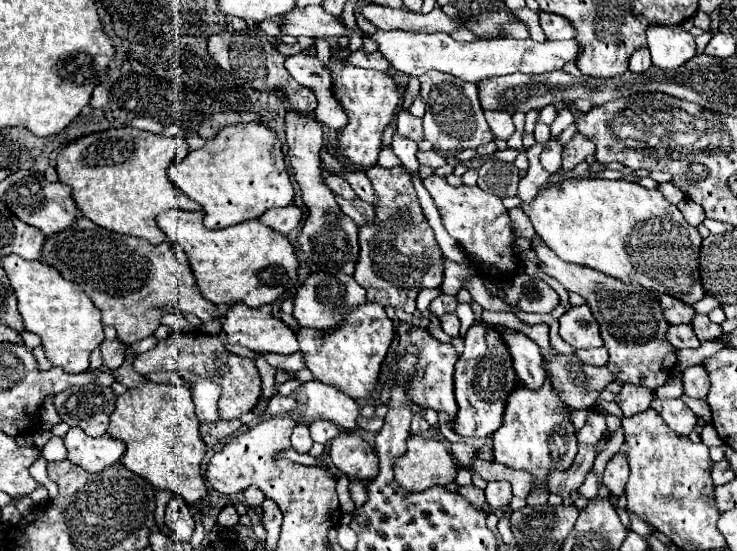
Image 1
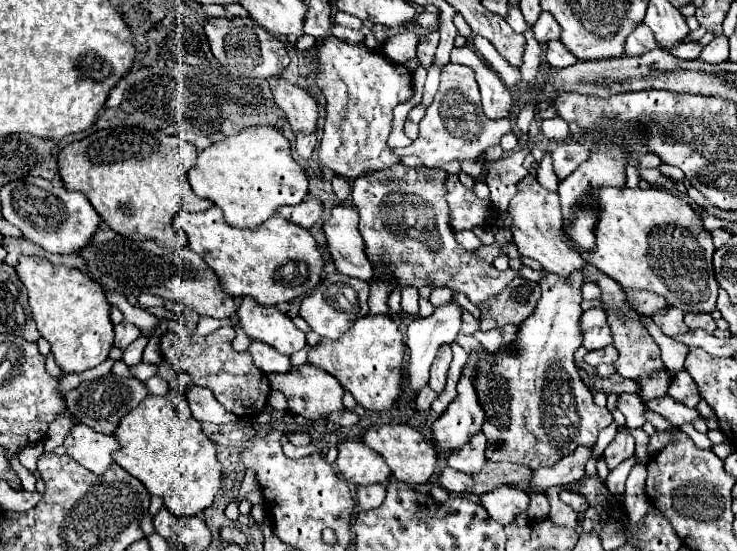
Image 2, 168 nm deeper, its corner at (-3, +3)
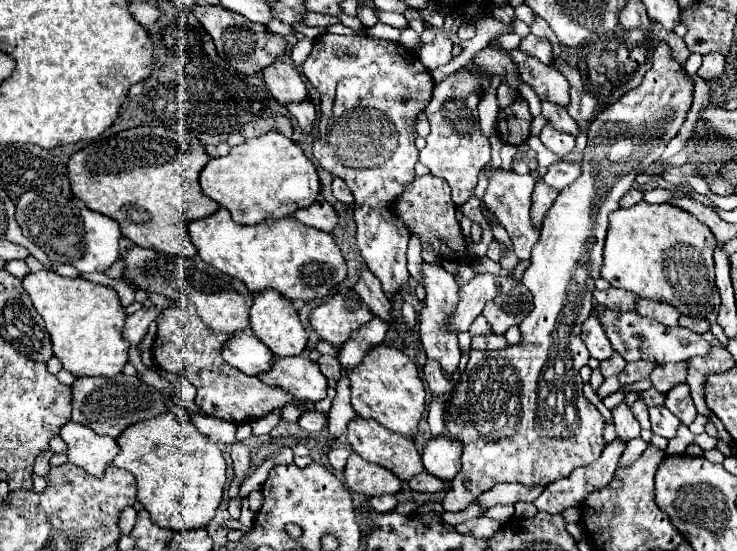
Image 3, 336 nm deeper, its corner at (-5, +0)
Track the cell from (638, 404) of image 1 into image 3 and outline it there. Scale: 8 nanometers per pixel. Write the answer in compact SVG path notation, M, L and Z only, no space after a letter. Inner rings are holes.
M677 362L677 364L659 364L659 366L655 366L655 370L653 370L653 374L651 374L653 388L659 390L661 394L669 392L669 388L673 388L673 386L685 382L687 368L689 368L687 362Z

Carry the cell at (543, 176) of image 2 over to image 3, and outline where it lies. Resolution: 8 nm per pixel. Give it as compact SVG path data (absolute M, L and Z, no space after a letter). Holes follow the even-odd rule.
M537 182L535 184L535 190L533 190L533 196L531 196L531 224L535 228L541 230L543 226L543 218L545 218L545 212L551 208L553 200L557 198L557 192L549 192L549 188L545 188L543 182Z

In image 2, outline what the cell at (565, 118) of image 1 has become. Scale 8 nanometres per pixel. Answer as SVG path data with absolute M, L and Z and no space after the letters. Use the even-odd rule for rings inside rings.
M553 117L553 119L543 121L541 129L549 141L565 141L569 137L569 127L561 117Z

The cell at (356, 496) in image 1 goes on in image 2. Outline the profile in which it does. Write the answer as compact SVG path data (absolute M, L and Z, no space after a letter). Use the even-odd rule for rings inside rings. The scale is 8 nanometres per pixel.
M367 485L367 487L357 487L355 489L355 501L359 509L377 509L385 499L385 487L383 485Z

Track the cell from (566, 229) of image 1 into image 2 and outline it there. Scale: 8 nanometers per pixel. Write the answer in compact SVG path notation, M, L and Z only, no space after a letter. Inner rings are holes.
M603 187L595 189L595 201L597 201L597 223L595 223L595 249L587 251L579 247L565 229L561 229L563 237L567 239L569 247L579 251L583 259L597 269L601 269L605 275L615 279L625 289L647 289L653 293L663 295L673 307L679 307L683 311L691 313L711 313L715 309L717 301L717 281L713 275L713 241L711 233L703 227L701 215L693 211L687 203L683 203L679 197L661 191L661 189L615 189L615 187Z

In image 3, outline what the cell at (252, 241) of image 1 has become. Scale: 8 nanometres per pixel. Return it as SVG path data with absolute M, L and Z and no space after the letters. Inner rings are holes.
M219 208L213 216L191 222L189 232L201 260L223 274L243 280L251 292L275 288L289 300L309 302L327 298L347 278L347 264L333 234L305 226L293 216L243 226L233 222L225 208Z

